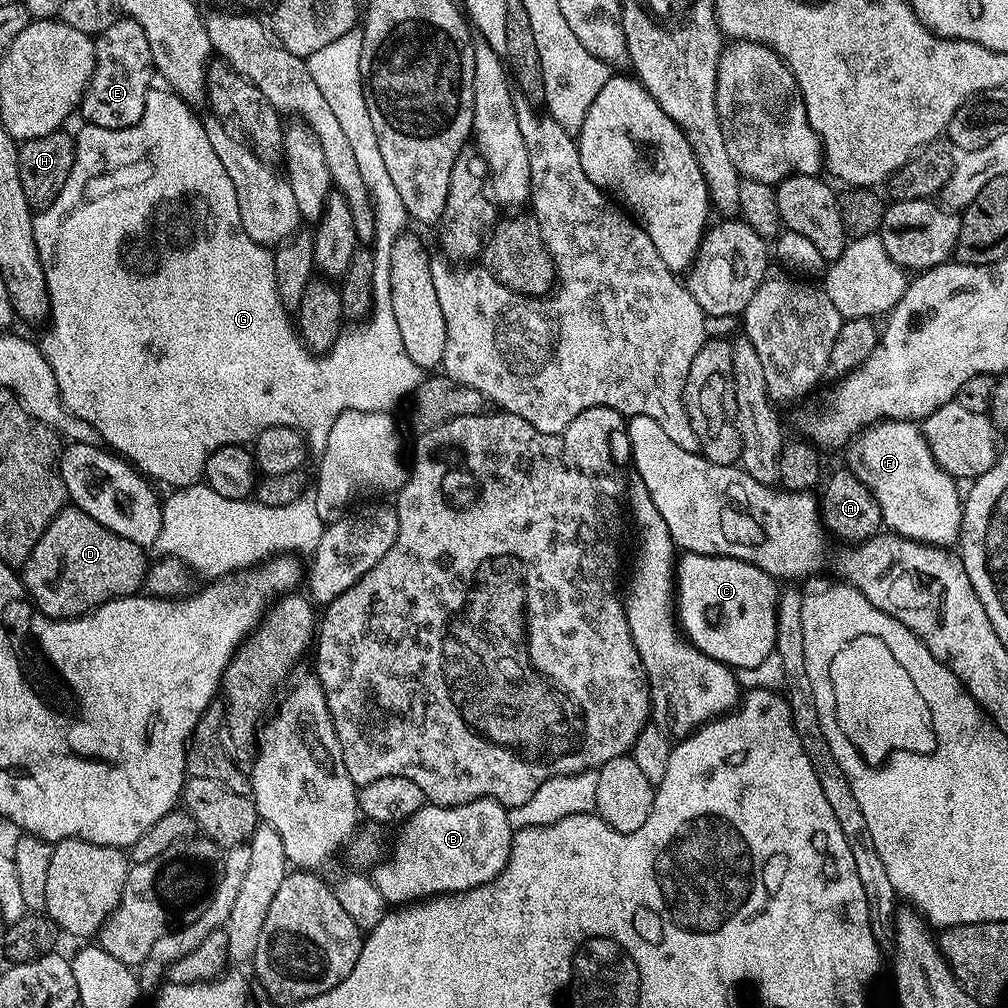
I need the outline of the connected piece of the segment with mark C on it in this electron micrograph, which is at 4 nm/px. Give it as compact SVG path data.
M684 552L679 557L674 576L678 624L688 643L699 652L733 670L756 668L773 655L778 595L778 584L773 577L745 560L699 556L696 552Z

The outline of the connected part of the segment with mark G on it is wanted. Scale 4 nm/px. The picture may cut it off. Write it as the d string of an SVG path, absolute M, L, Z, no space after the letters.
M349 30L342 33L342 35L340 35L340 37L336 40L330 42L328 46L322 46L322 50L318 50L314 54L310 54L306 57L306 63L308 65L308 69L310 70L310 78L314 78L314 83L318 85L318 90L322 90L322 95L326 97L326 102L330 105L330 110L334 110L336 112L338 123L342 126L342 131L344 131L345 137L349 142L350 150L354 150L354 159L358 162L358 170L362 173L362 175L364 175L364 181L368 187L368 194L372 197L372 206L376 210L376 234L374 237L374 247L372 248L372 257L374 258L372 311L363 322L356 322L351 326L348 326L352 328L345 327L343 331L341 331L340 336L334 342L334 346L329 348L326 354L320 355L311 351L304 345L304 341L300 339L296 331L296 325L290 319L289 309L285 308L282 298L278 294L278 282L276 281L276 270L274 268L273 249L263 244L259 244L258 242L254 242L254 238L250 238L250 234L246 234L246 230L242 226L242 218L238 214L238 194L234 194L234 182L230 182L230 174L226 174L226 170L222 166L222 162L218 158L218 154L214 154L214 150L210 146L210 138L206 138L204 120L201 119L201 117L196 117L195 114L188 109L191 108L189 101L183 100L171 90L165 90L160 86L153 87L152 91L146 94L146 102L144 103L144 109L142 110L142 118L134 126L130 126L129 128L106 130L102 126L84 124L83 127L81 127L81 132L79 133L77 131L75 133L74 139L76 141L76 157L74 158L74 166L70 170L70 174L66 178L66 182L62 186L62 190L58 194L58 198L54 198L54 202L50 207L39 209L39 211L37 211L32 217L32 225L34 226L34 242L38 246L38 258L42 262L42 270L46 274L46 286L48 287L48 311L50 313L50 325L52 324L52 332L48 332L44 336L42 351L46 362L50 364L50 370L54 374L54 378L58 382L60 401L64 403L64 407L67 408L70 414L74 414L78 418L82 418L82 422L90 422L90 426L94 426L94 430L98 430L101 441L103 441L103 443L107 445L111 451L123 456L129 464L135 466L139 469L139 471L143 472L144 475L148 477L149 481L155 482L157 485L192 484L189 488L180 488L177 492L170 493L168 500L166 496L166 499L162 504L162 526L160 527L158 538L156 539L154 546L156 550L159 549L158 552L161 555L174 557L176 560L180 560L183 564L187 565L193 573L198 572L200 575L204 576L203 579L206 580L219 579L220 577L226 576L232 572L240 571L244 568L255 567L257 564L267 559L271 559L275 555L295 553L297 551L295 548L308 548L307 550L315 549L315 546L322 538L322 534L324 533L324 529L326 527L326 521L322 518L318 518L318 510L316 509L315 499L308 494L301 494L297 500L290 502L284 508L282 506L266 506L264 508L260 504L257 504L255 499L252 498L247 500L222 498L222 494L218 494L215 490L209 488L207 484L201 482L206 462L214 450L218 450L222 446L230 446L231 444L244 444L245 442L255 441L257 434L259 434L262 430L266 430L270 426L286 426L287 428L291 428L293 432L302 434L303 439L307 441L311 447L313 444L313 446L316 447L316 450L323 449L326 438L330 434L330 426L334 426L334 422L338 418L338 414L342 414L346 410L388 412L389 409L391 409L391 404L398 403L403 396L406 396L406 398L411 397L414 391L416 391L416 388L419 386L420 381L426 376L425 369L419 368L419 366L417 366L414 362L410 362L410 354L406 354L406 346L402 346L402 334L398 334L398 321L394 318L392 291L390 290L390 254L392 253L394 242L398 239L398 237L405 235L407 228L404 227L406 227L407 224L410 224L410 217L408 211L406 210L406 206L402 206L402 197L399 196L398 190L395 188L394 182L390 178L390 173L386 171L386 162L382 159L382 150L378 150L378 134L374 134L374 125L372 125L372 121L370 119L370 110L366 110L366 98L364 97L364 91L362 90L362 74L360 73L360 55L362 54L363 37L363 31Z

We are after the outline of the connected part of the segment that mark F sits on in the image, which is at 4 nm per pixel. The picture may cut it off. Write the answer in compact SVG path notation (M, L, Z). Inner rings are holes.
M882 420L862 429L846 446L846 466L874 494L880 507L880 518L887 531L923 544L952 546L960 539L964 506L958 494L956 477L942 468L930 454L923 431L910 420Z

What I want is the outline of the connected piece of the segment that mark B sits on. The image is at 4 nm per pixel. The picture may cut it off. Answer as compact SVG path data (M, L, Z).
M475 800L449 808L425 803L409 820L399 825L396 845L392 853L388 852L386 858L372 869L371 882L378 886L382 898L392 906L404 906L423 898L477 888L498 878L506 866L512 849L513 831L508 821L508 809L497 800Z

